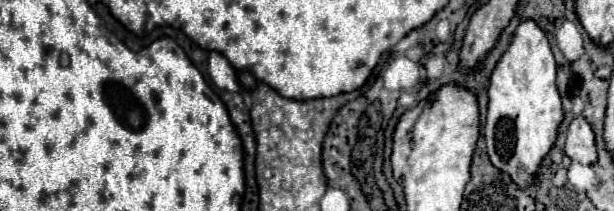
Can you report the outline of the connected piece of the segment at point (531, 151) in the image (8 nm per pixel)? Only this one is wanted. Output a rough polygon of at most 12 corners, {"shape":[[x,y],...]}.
{"shape":[[521,22],[491,74],[491,164],[531,188],[563,120],[543,30]]}

